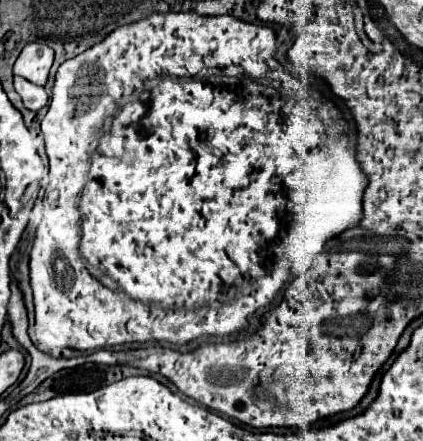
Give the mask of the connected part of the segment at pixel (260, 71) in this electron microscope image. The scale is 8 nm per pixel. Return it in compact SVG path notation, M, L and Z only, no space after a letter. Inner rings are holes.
M169 11L169 13L151 13L151 15L147 15L147 17L143 17L143 19L139 19L139 21L133 21L133 23L129 23L129 25L123 25L123 27L119 27L119 29L115 29L113 33L109 33L101 43L95 43L93 47L89 47L87 51L83 51L83 53L79 53L77 57L83 57L83 59L91 59L91 63L93 63L93 71L91 71L91 63L83 63L83 67L79 67L79 75L73 75L73 59L67 59L67 61L63 61L61 65L59 65L59 69L57 69L57 75L55 75L55 81L53 81L53 95L51 95L51 101L49 101L49 109L47 109L47 115L43 117L43 121L41 121L41 131L43 131L43 135L45 135L45 147L47 147L47 157L49 164L49 179L46 196L43 201L43 217L38 225L35 239L33 239L33 247L31 247L31 253L29 253L29 279L31 279L31 289L33 289L33 303L35 303L35 319L34 319L34 305L30 302L30 319L28 334L31 340L35 343L37 337L37 341L39 341L39 349L43 349L43 351L55 351L55 349L77 349L77 351L93 351L93 349L109 349L109 347L115 347L115 345L125 345L125 343L147 343L147 341L157 341L157 343L173 343L173 345L187 345L189 343L195 342L195 349L199 349L201 345L217 345L217 343L225 343L225 345L231 345L233 341L241 341L241 339L249 339L251 335L255 335L255 333L259 333L261 329L263 329L263 323L265 323L265 319L261 319L264 313L267 311L271 311L273 308L277 307L281 301L283 301L283 295L285 295L285 291L287 291L287 287L297 279L297 275L301 275L301 273L307 273L311 267L313 267L313 257L325 247L325 243L327 241L331 241L331 239L335 239L337 235L341 235L343 231L347 231L347 229L353 229L353 227L357 227L359 225L359 221L363 219L363 195L365 195L365 189L367 189L367 183L369 183L369 179L367 179L367 175L363 173L363 169L361 169L361 165L359 165L359 161L357 161L357 151L355 151L355 143L353 141L349 141L349 139L329 139L329 135L327 135L327 131L325 131L325 123L323 123L323 119L321 119L321 115L319 115L319 109L317 107L309 107L307 103L301 103L299 99L295 99L295 95L287 95L287 93L283 93L283 91L275 91L275 87L271 87L269 83L263 83L263 85L267 85L265 89L267 89L267 93L243 93L243 87L239 87L239 85L261 85L261 81L257 81L257 79L271 79L271 83L283 83L283 87L295 87L295 85L299 85L299 81L293 77L294 70L285 60L285 45L284 42L279 41L279 37L277 37L277 31L280 28L278 27L269 27L269 25L265 25L265 23L261 23L261 21L257 18L257 21L241 21L241 19L237 19L237 17L231 17L231 15L199 15L197 11L179 11L179 13L175 13L175 11ZM227 65L241 65L243 67L243 71L247 73L247 75L251 75L251 77L247 77L247 75L243 75L243 77L225 77L225 75L219 75L219 77L215 77L213 81L211 79L207 79L207 77L191 77L191 75L195 75L195 71L201 71L203 67L227 67ZM159 71L171 71L173 75L187 75L187 77L163 77L163 79L157 79L157 85L151 89L151 93L149 93L149 99L147 101L135 101L135 103L127 103L127 105L123 105L117 113L115 113L115 107L117 107L117 99L121 99L123 95L129 95L133 89L139 89L141 87L141 83L143 81L147 81L147 79L151 79L151 77L157 77L159 75ZM299 221L303 221L303 225L305 225L305 231L301 231L299 235L303 235L299 241L291 241L291 257L289 255L285 255L285 247L287 247L287 243L285 243L285 235L287 235L287 231L289 231L289 227L293 227L293 225L297 225ZM79 255L83 257L83 261L87 263L87 265L93 265L93 267L97 267L99 271L103 271L105 275L109 275L115 283L117 283L117 287L121 289L121 293L119 293L119 289L115 289L115 291L111 291L111 289L105 289L103 285L99 285L91 275L89 275L89 271L87 271L87 265L83 265L83 261L79 259Z

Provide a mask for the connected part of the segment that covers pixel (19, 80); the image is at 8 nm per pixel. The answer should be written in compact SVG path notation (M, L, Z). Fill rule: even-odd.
M15 77L15 91L21 95L23 105L31 111L39 111L43 105L47 105L45 89L23 77Z

